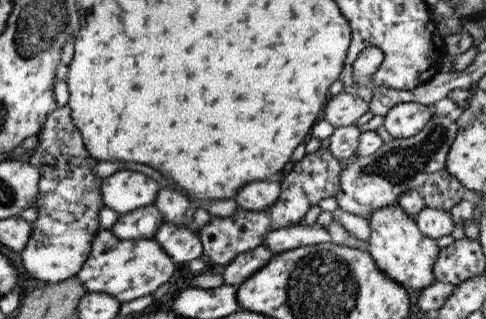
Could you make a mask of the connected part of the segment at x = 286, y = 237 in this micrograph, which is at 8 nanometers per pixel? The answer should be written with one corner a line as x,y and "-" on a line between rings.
320,224
312,225
290,225
265,234
262,245
266,245
273,255
294,250
301,246
310,244
322,244
323,242
332,242
328,231

